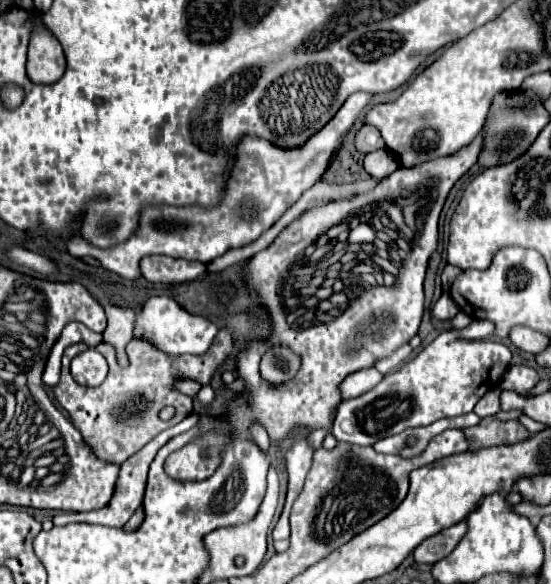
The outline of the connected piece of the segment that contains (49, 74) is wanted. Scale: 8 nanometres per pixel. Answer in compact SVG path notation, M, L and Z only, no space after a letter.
M35 28L29 42L27 76L37 84L57 82L65 72L65 54L61 44L43 28Z

